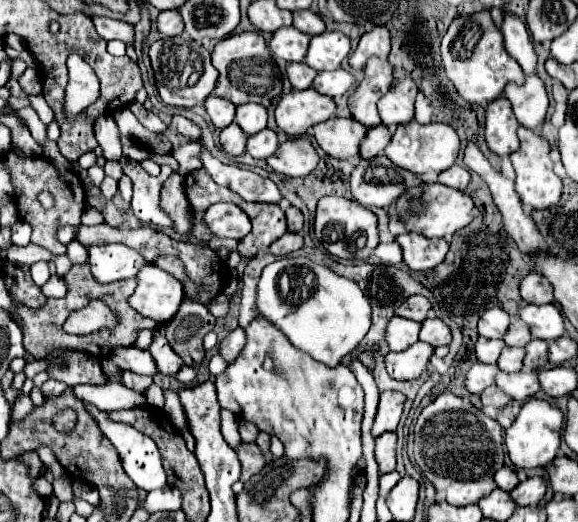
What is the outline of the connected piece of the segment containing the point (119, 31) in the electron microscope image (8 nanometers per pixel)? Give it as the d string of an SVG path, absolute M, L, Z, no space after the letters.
M92 18L92 20L98 34L104 40L122 40L124 44L134 44L134 26L110 18Z

